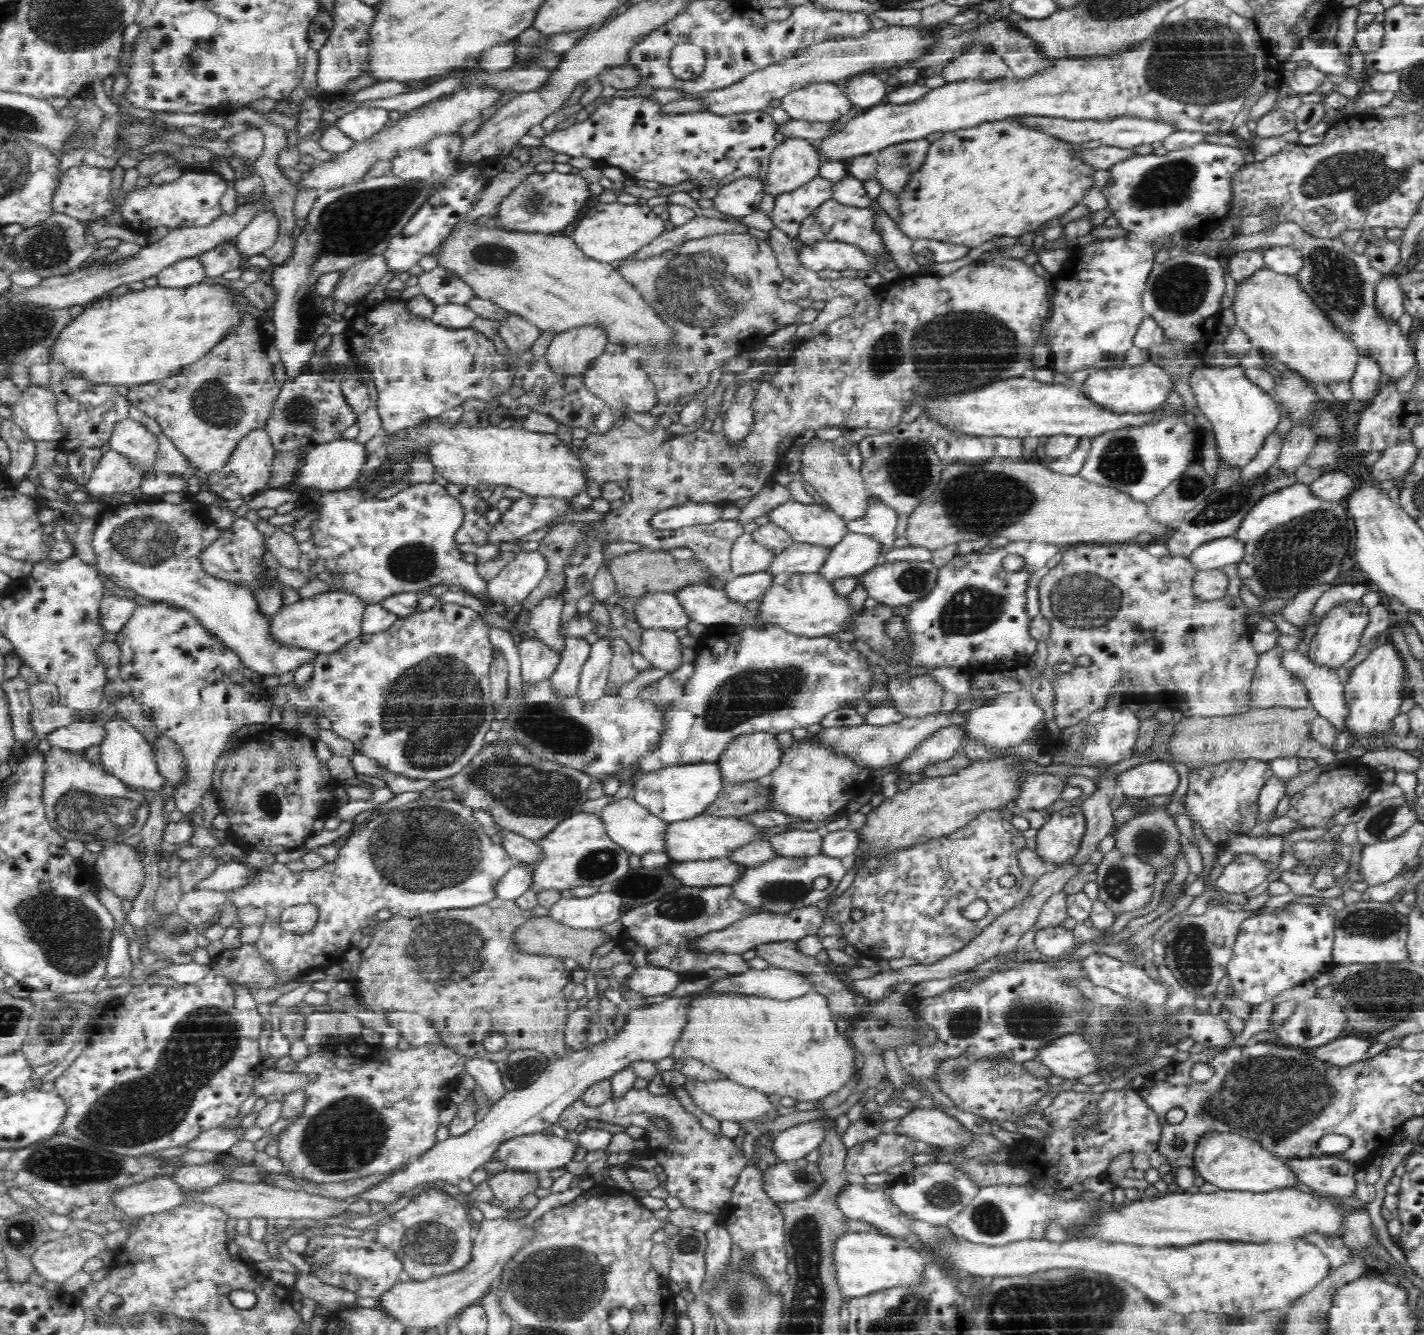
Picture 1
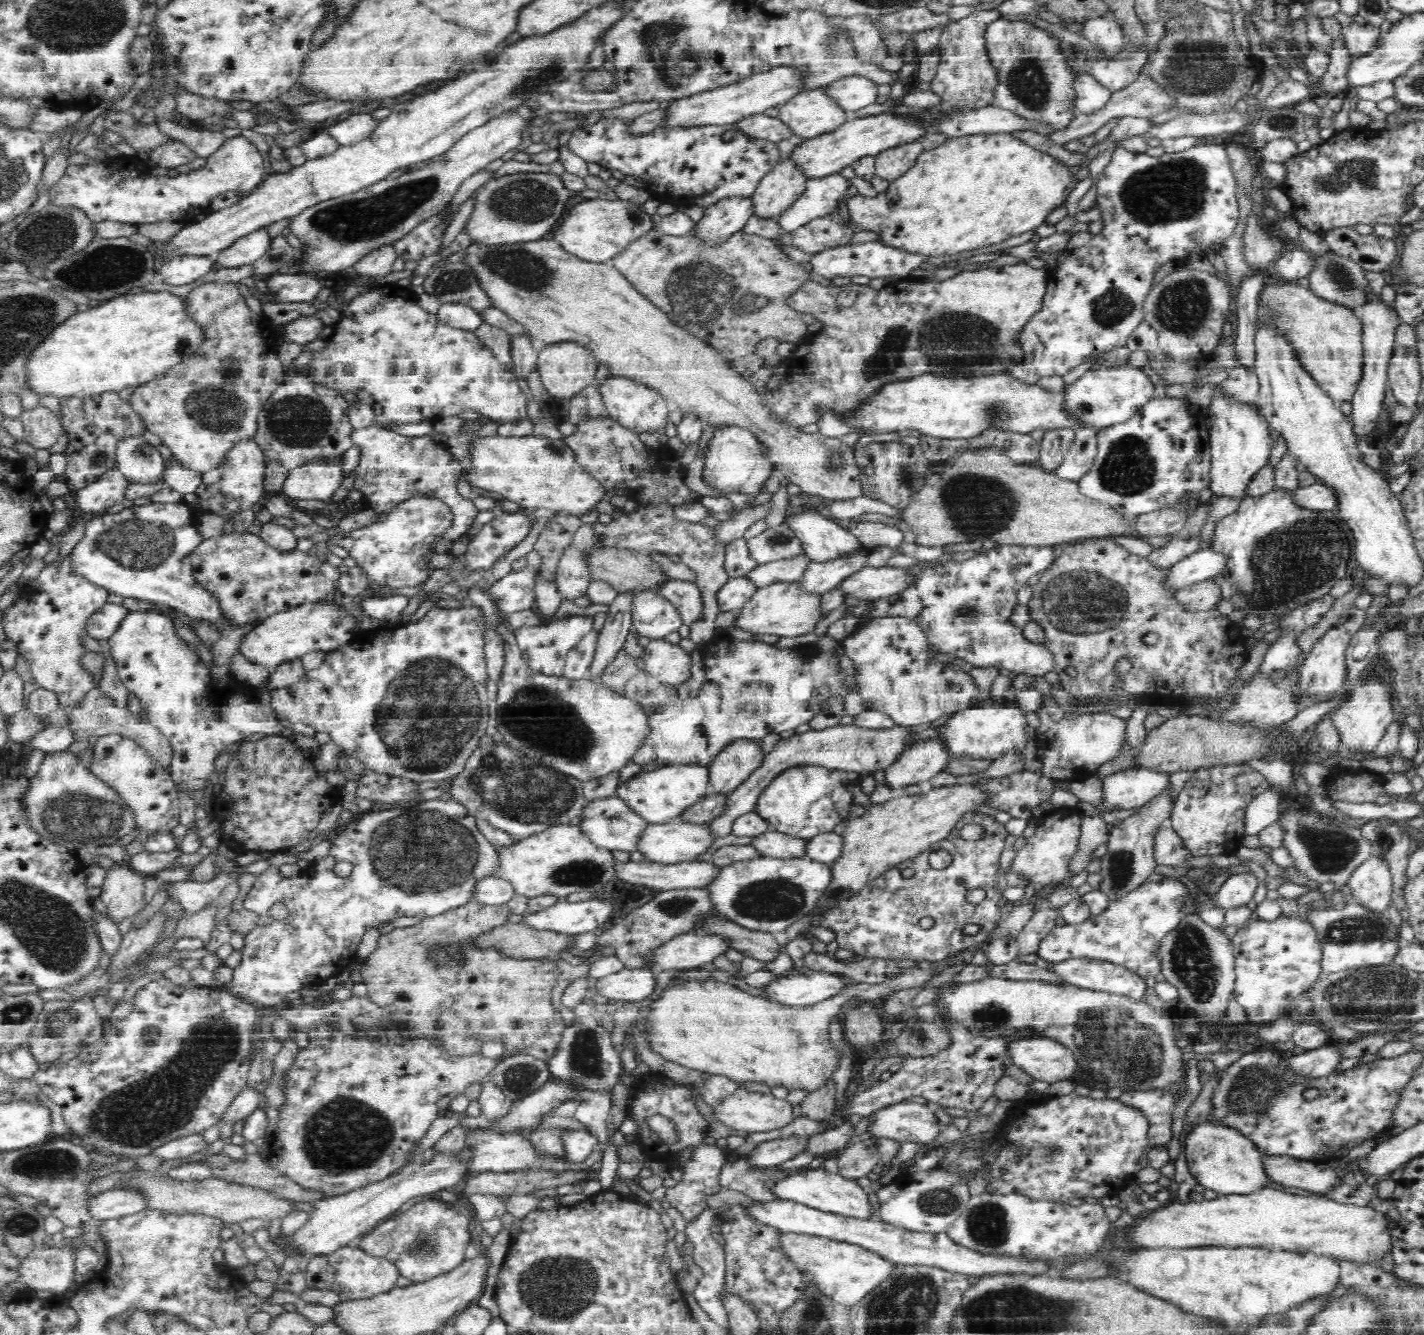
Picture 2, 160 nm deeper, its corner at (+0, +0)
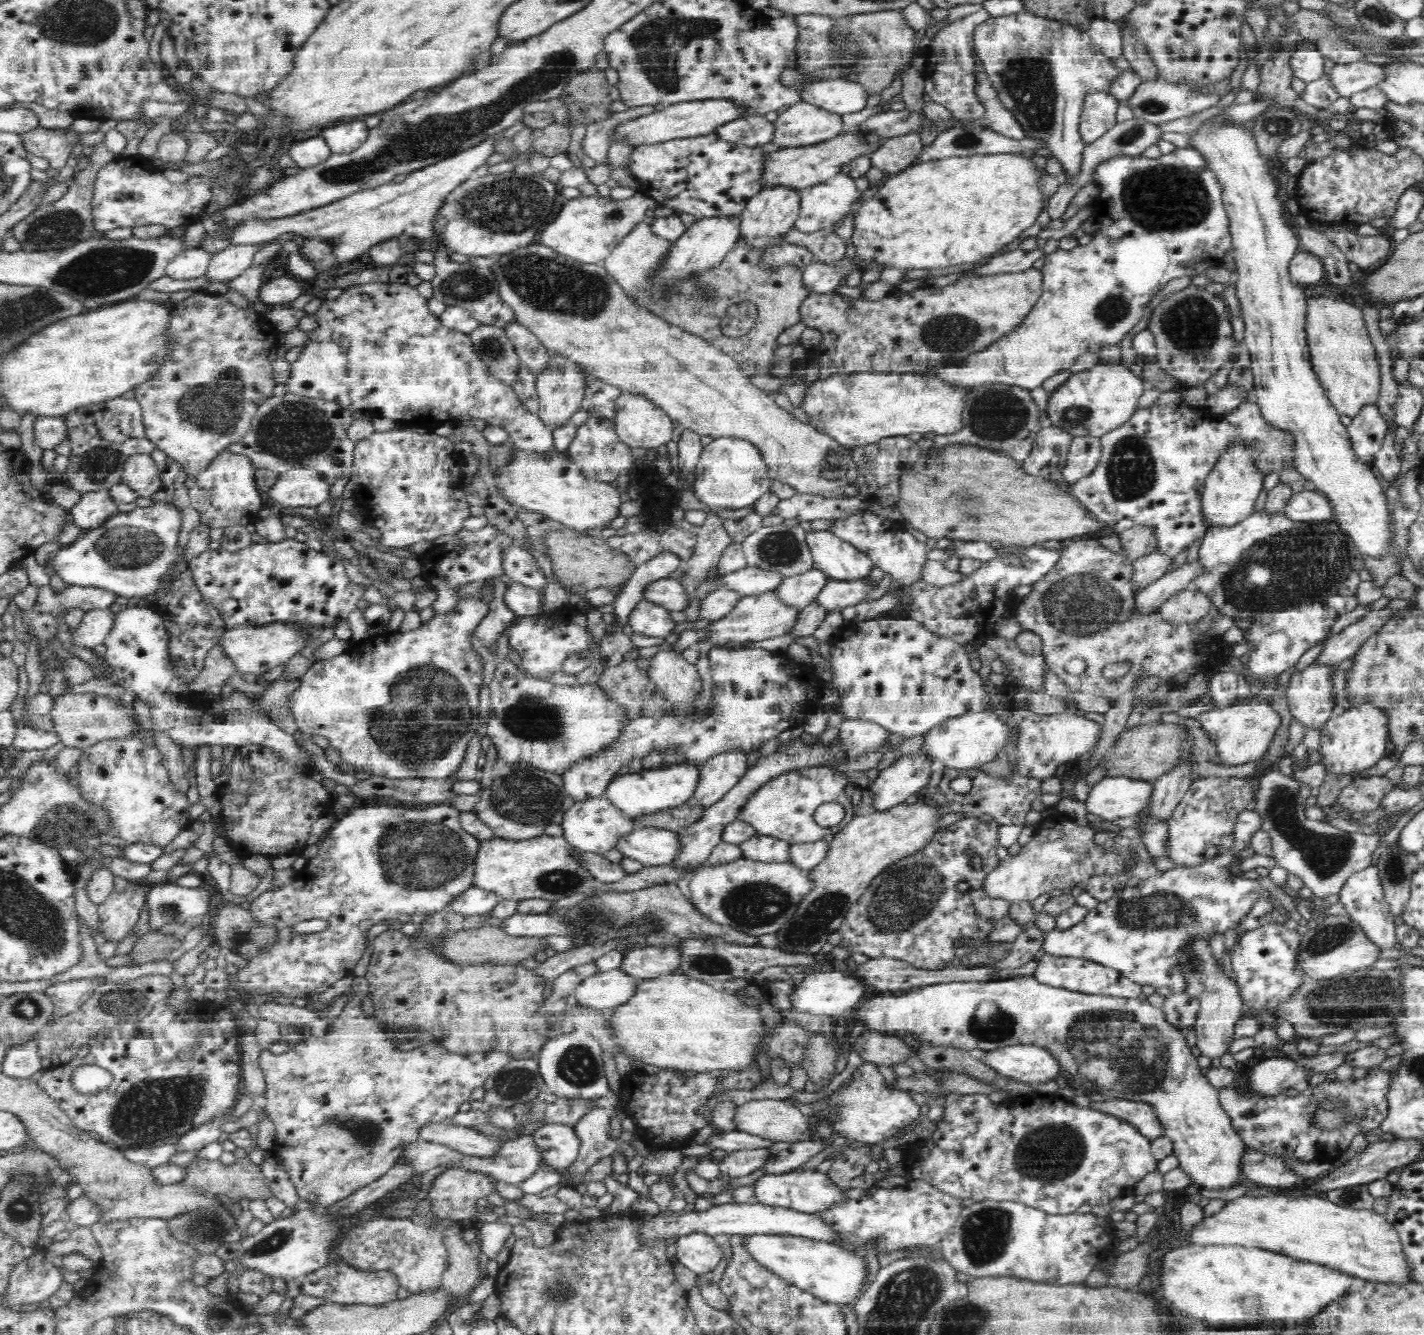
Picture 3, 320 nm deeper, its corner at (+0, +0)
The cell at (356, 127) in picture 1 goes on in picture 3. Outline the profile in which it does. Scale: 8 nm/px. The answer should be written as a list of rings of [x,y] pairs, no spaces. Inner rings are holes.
[[[356,117],[343,124],[321,128],[320,135],[327,140],[333,152],[350,152],[367,139],[370,129],[364,117]]]

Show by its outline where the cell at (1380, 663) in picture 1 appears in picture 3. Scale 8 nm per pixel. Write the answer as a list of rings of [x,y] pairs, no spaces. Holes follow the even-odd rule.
[[[1364,700],[1362,704],[1354,704],[1336,718],[1324,722],[1322,748],[1323,765],[1330,773],[1351,774],[1374,767],[1384,756],[1388,736],[1390,734],[1388,713],[1377,704]]]

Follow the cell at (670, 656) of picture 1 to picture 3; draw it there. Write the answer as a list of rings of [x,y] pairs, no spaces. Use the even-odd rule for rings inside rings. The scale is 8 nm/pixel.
[[[662,650],[656,652],[652,658],[649,658],[649,661],[647,674],[657,690],[662,692],[667,702],[692,701],[696,698],[696,694],[700,690],[700,677],[698,676],[697,666],[690,664],[682,653]]]

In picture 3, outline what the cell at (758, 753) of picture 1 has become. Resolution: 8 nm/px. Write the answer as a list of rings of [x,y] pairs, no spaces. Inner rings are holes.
[[[741,749],[722,752],[699,766],[700,784],[690,802],[704,807],[719,802],[749,770],[747,756]]]

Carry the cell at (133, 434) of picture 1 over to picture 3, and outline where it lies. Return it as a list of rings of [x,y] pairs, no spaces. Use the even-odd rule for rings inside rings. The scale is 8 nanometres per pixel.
[[[134,452],[124,460],[121,480],[131,486],[139,496],[150,497],[164,488],[160,470],[150,454]]]

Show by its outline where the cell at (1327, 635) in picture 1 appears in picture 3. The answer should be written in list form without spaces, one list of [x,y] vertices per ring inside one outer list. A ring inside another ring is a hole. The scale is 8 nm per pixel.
[[[1316,658],[1312,664],[1306,668],[1295,671],[1291,676],[1291,681],[1286,689],[1287,705],[1291,710],[1291,715],[1297,718],[1305,727],[1319,728],[1326,720],[1330,719],[1330,714],[1336,706],[1334,699],[1334,674],[1340,668],[1338,662],[1323,662],[1321,658]]]

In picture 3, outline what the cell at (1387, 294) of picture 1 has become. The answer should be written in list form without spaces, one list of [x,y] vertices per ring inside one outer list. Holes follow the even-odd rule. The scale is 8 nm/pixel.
[[[1377,401],[1368,402],[1351,417],[1347,431],[1353,441],[1353,449],[1362,460],[1372,463],[1375,454],[1382,446],[1386,428],[1387,422],[1380,412]]]

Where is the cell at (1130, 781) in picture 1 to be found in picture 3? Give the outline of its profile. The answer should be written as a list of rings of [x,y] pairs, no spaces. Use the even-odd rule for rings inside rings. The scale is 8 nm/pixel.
[[[1106,776],[1091,787],[1085,806],[1104,820],[1136,817],[1148,806],[1154,792],[1154,781],[1126,776]]]

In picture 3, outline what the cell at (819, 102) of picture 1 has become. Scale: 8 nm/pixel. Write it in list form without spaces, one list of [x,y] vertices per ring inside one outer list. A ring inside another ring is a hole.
[[[800,100],[782,112],[777,120],[774,140],[779,148],[816,144],[843,132],[842,115],[817,104]]]

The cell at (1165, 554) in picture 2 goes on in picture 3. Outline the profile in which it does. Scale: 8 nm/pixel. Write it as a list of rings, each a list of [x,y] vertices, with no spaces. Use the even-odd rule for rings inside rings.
[[[1159,549],[1133,560],[1135,586],[1139,586],[1141,590],[1154,580],[1158,580],[1172,566],[1172,562],[1174,556]]]

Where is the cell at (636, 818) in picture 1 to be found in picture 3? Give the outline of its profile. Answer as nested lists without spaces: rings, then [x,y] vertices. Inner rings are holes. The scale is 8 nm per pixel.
[[[605,794],[590,798],[583,802],[577,802],[572,806],[561,823],[563,835],[573,843],[589,853],[604,854],[612,848],[617,848],[619,838],[630,834],[638,826],[638,820],[622,813],[614,803],[610,803]]]

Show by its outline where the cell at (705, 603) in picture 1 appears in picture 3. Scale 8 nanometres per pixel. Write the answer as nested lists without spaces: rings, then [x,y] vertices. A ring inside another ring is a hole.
[[[661,578],[650,583],[644,591],[646,599],[663,604],[672,612],[685,612],[692,600],[691,592],[678,579]]]

